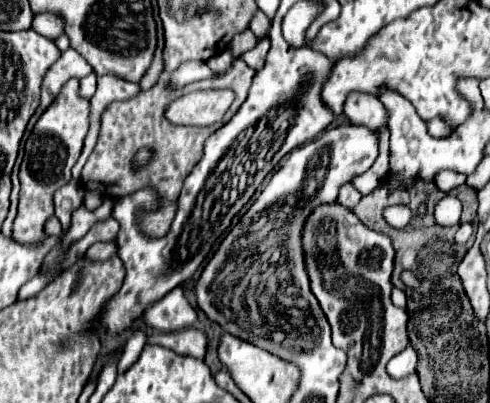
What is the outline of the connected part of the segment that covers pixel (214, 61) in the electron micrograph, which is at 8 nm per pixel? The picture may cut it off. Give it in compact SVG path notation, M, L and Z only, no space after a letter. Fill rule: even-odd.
M224 50L224 52L220 52L218 56L212 56L206 64L214 70L214 72L218 72L218 74L222 74L222 72L226 72L228 68L230 68L230 64L232 64L232 54L228 52L228 50Z

